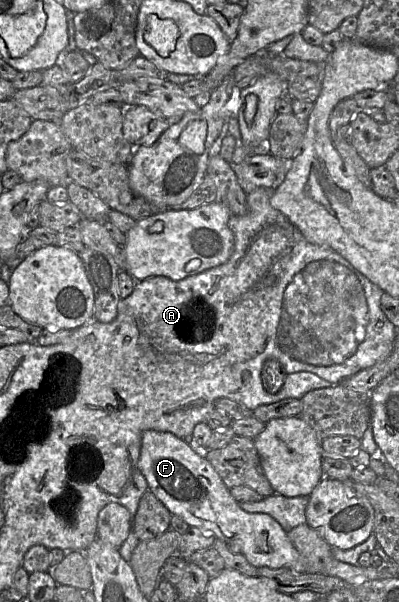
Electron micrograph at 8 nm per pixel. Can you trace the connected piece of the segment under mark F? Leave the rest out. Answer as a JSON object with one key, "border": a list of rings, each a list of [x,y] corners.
{"border":[[[144,431],[138,464],[148,489],[172,515],[181,517],[189,526],[197,527],[225,543],[237,542],[241,554],[257,568],[286,567],[298,573],[307,573],[305,559],[281,525],[268,514],[242,510],[211,463],[198,455],[185,439],[170,432]]]}

